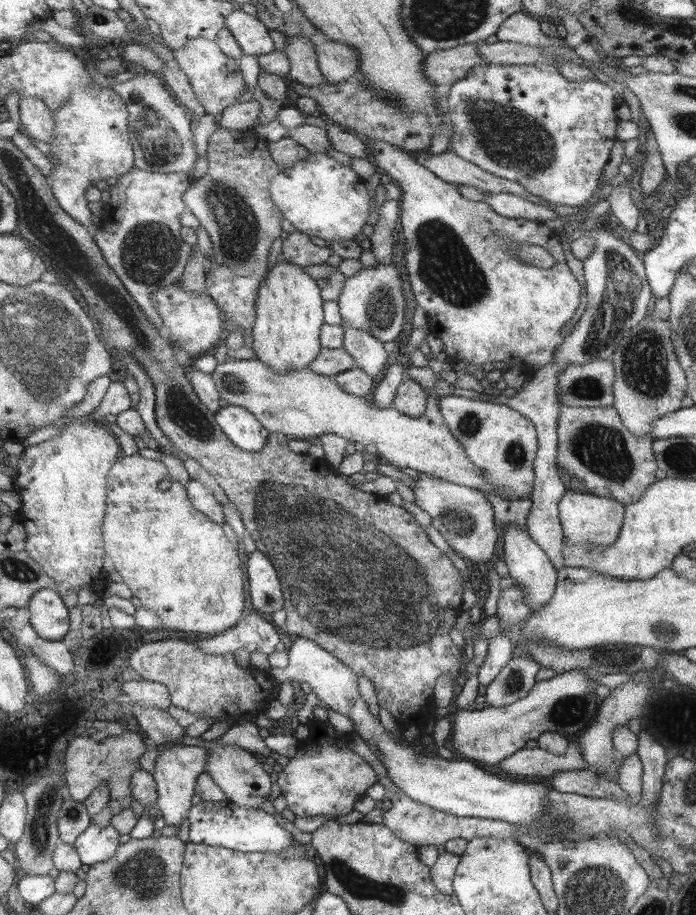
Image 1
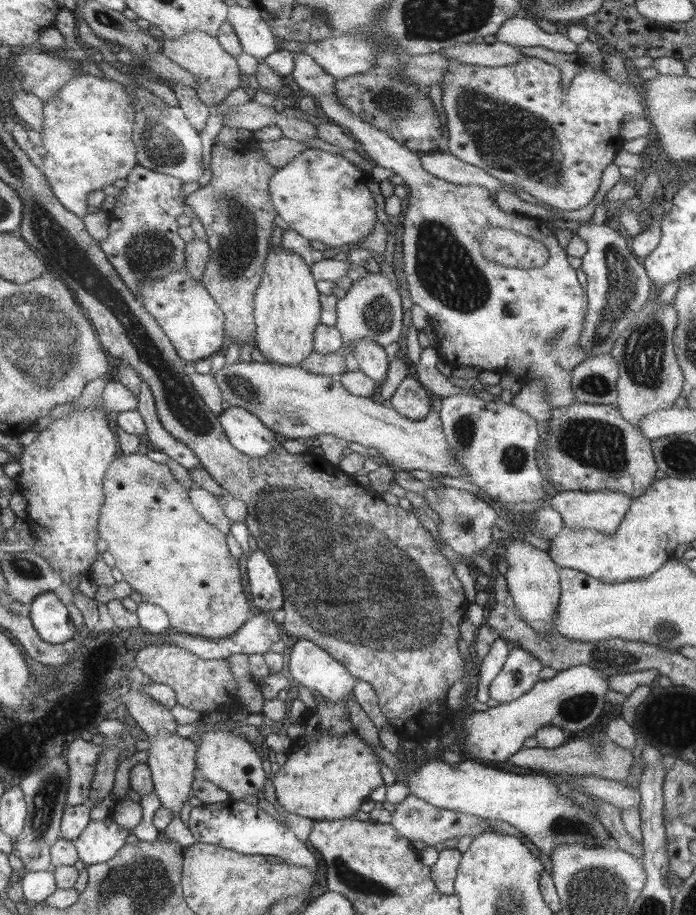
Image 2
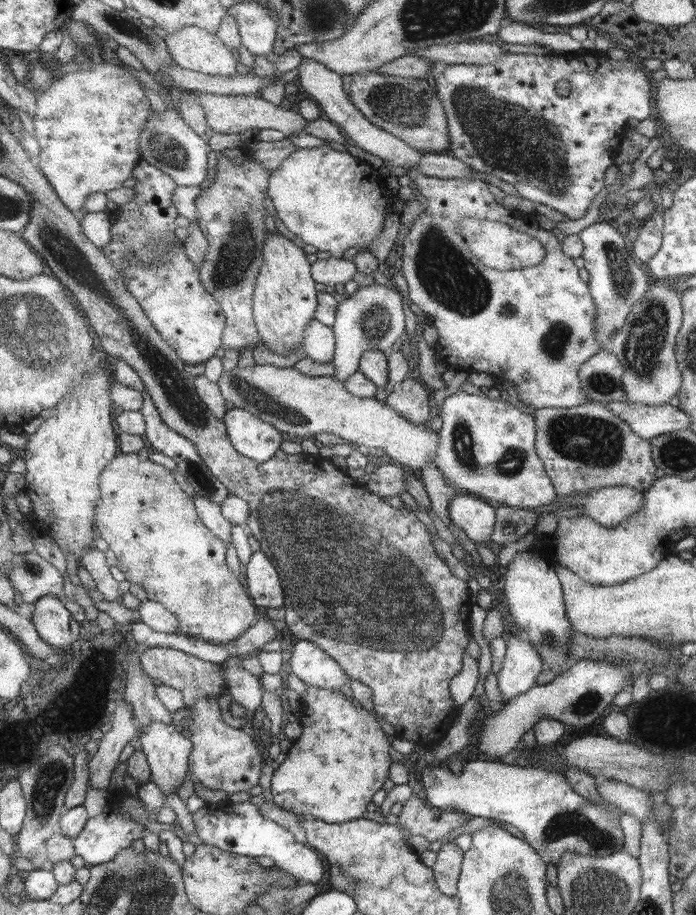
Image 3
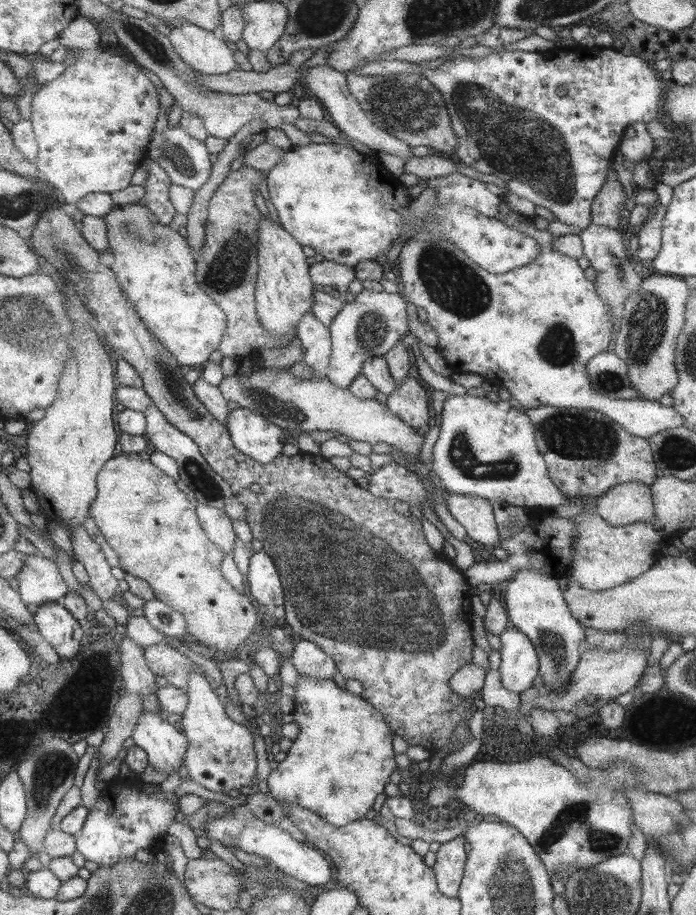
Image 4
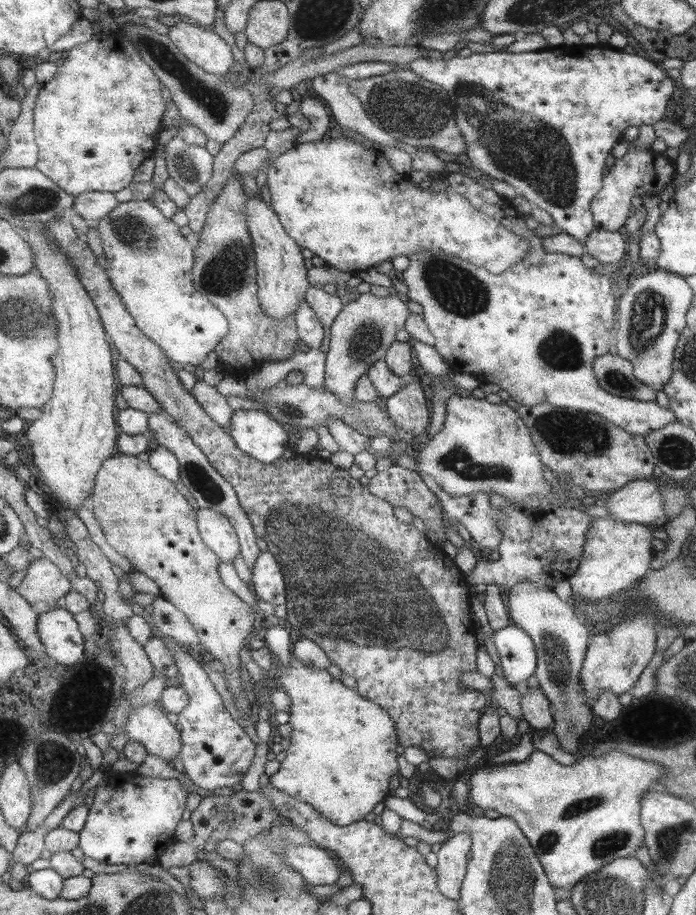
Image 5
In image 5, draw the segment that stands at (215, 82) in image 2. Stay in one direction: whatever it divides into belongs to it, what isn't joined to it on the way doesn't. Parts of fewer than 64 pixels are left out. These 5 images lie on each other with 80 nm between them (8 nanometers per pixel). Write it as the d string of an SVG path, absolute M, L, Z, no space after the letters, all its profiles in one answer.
M184 21L168 28L168 35L179 50L207 72L227 75L236 64L231 46L215 32Z

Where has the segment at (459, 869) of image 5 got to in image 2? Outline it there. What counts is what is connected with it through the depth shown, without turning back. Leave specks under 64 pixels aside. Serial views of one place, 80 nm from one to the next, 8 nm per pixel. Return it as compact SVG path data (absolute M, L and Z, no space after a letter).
M444 848L434 865L432 865L432 876L438 885L438 889L447 895L455 895L456 878L459 874L462 853L455 848Z

